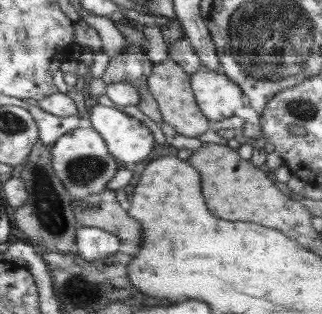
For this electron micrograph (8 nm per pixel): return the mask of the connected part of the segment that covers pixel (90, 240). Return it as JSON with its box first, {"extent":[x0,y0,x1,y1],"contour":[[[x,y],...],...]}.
{"extent":[75,227,123,260],"contour":[[[83,227],[78,232],[75,252],[85,260],[106,259],[119,253],[123,244],[119,236],[96,227]]]}

